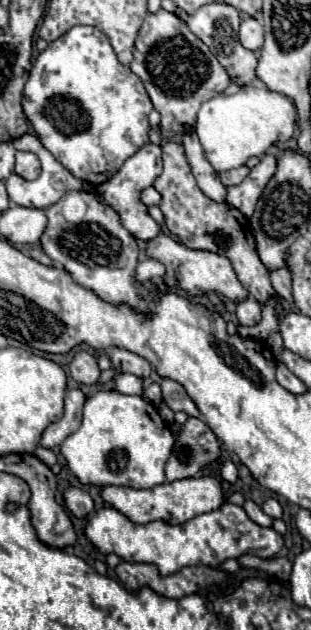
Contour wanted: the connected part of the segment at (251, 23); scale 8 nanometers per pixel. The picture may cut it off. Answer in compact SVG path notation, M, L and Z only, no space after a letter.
M244 18L240 26L240 42L248 50L260 50L264 42L264 28L256 18Z

